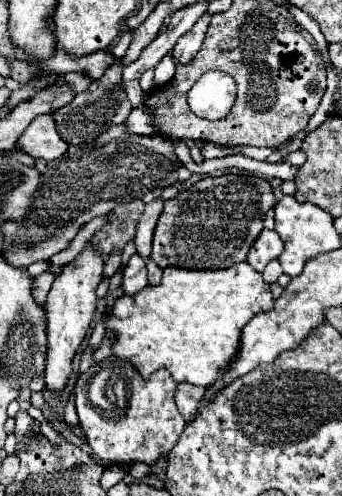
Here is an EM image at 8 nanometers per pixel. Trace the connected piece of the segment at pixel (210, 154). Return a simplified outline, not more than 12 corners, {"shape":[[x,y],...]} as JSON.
{"shape":[[205,144],[201,154],[205,158],[221,158],[235,154],[233,148]]}

